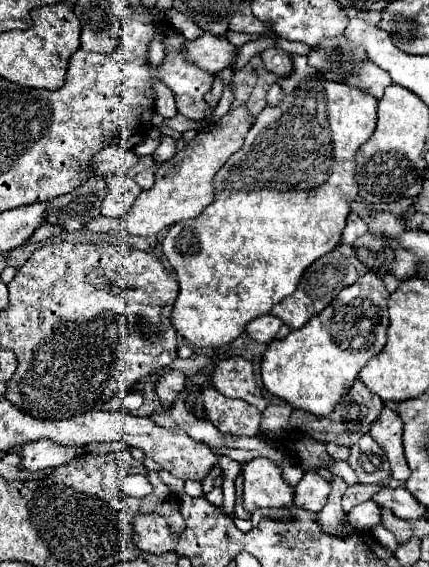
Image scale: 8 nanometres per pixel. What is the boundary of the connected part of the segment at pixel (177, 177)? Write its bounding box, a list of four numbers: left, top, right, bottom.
[125,106,253,236]

